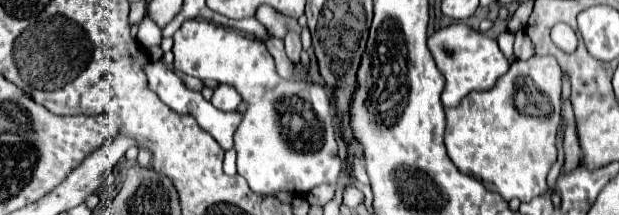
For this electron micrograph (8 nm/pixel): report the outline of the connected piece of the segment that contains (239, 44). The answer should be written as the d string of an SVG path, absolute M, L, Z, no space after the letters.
M203 19L185 21L173 39L175 39L173 53L175 53L177 71L197 79L215 79L219 83L231 85L243 97L243 103L247 105L247 109L243 113L241 125L237 127L233 135L233 141L235 141L233 149L237 151L239 175L247 179L253 193L267 197L267 195L277 195L285 191L295 197L295 195L307 195L309 189L317 185L337 183L341 173L341 159L337 155L337 141L333 135L331 103L323 85L281 79L275 71L275 61L263 41L255 37L247 37L233 29L225 29L221 25L203 21Z

